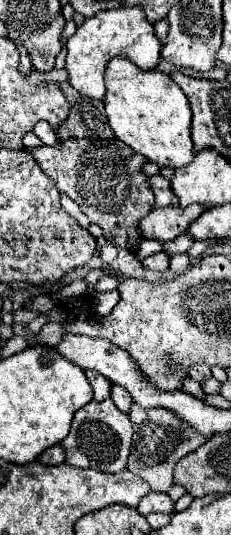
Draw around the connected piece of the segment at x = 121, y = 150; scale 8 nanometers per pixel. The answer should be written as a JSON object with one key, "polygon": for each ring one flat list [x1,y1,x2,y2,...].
{"polygon":[[79,135,79,139,59,139,53,147,23,147,21,151,27,151,35,157,41,171,47,173,55,187,61,193,69,195,91,219,91,223,97,223,103,229,103,235,111,243,127,249,129,245,133,245,135,249,139,249,143,241,139,223,151,213,155,203,149,177,143,173,143,165,147,163,143,155,133,153,131,147,127,147,117,137,91,139,91,135]]}

